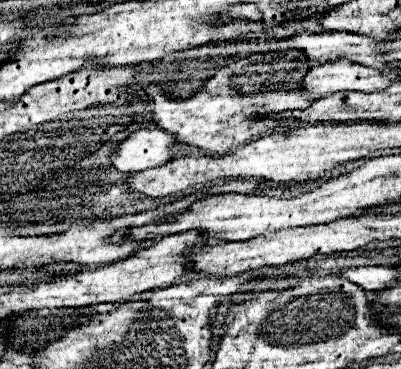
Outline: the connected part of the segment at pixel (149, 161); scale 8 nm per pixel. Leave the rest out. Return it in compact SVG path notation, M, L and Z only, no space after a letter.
M141 128L119 142L111 156L111 164L123 174L157 168L157 164L165 164L169 156L175 156L173 146L173 136L161 132L159 128Z

